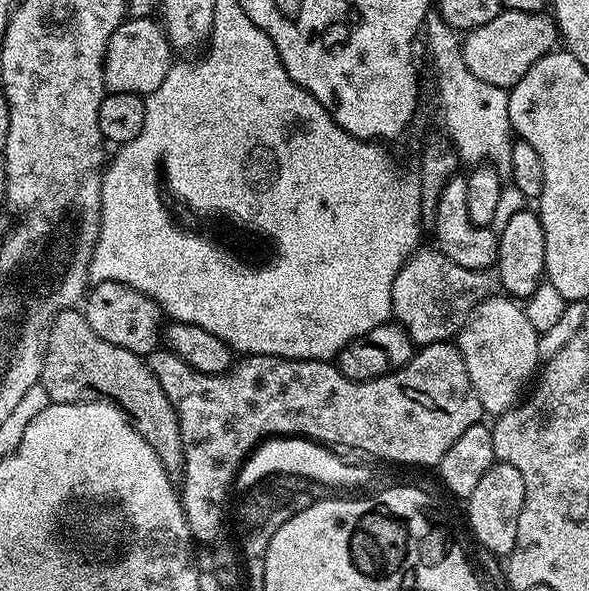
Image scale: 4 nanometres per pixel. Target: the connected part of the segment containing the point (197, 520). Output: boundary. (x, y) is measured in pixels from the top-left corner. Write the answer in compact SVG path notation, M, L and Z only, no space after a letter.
M448 341L421 346L405 367L361 383L346 377L332 361L250 354L241 359L244 360L233 362L232 368L221 375L207 375L198 373L167 349L157 349L146 356L149 369L154 377L158 377L158 385L166 389L166 397L170 397L170 405L174 405L178 413L184 450L184 473L178 483L180 504L186 513L186 525L197 544L212 543L219 537L228 486L237 482L245 459L269 437L315 439L333 449L353 447L376 459L435 468L446 449L450 449L470 425L481 422L485 414L478 393L474 393L474 385L470 385L470 373L466 373L459 346Z

